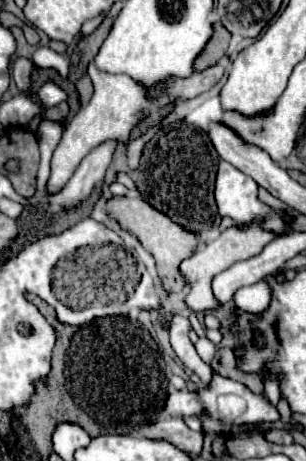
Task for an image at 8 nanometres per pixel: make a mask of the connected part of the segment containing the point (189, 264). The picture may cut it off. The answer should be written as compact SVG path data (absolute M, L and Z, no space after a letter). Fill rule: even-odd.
M255 219L251 221L251 225L235 225L235 227L229 227L225 229L215 241L207 243L203 251L187 257L181 265L179 265L179 271L183 273L185 281L187 281L187 289L185 289L185 305L193 311L205 311L205 309L217 309L219 305L213 301L213 293L211 293L211 281L215 275L219 275L221 271L229 269L231 265L235 265L237 261L243 261L243 259L249 259L249 257L255 257L263 251L263 247L267 243L271 243L273 239L277 237L277 233L273 231L267 231L263 227L263 219Z

